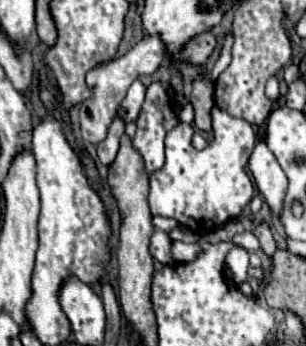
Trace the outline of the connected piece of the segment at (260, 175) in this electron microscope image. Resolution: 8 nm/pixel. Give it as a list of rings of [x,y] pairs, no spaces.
[[[258,141],[250,159],[248,169],[256,181],[256,187],[264,195],[266,203],[270,205],[272,213],[278,215],[282,209],[282,199],[286,193],[286,175],[278,161],[274,159],[272,151],[266,147],[265,141]]]

